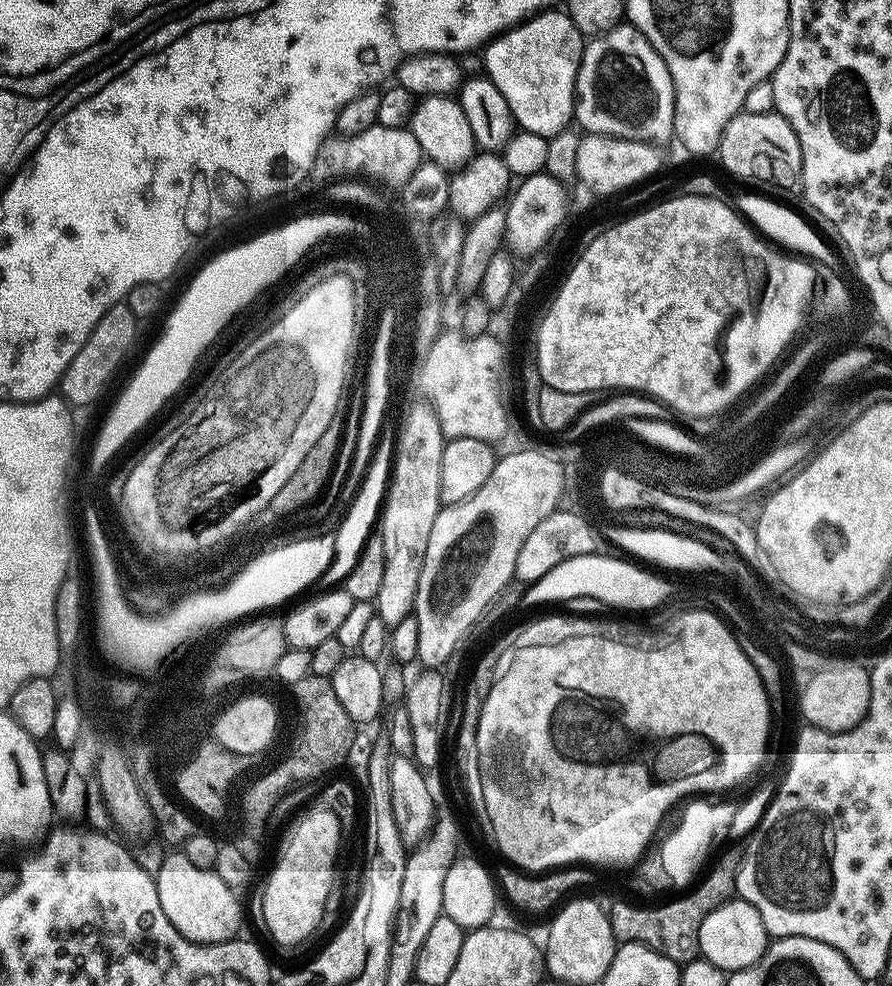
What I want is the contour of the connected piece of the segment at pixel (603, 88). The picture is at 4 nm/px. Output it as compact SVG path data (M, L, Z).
M622 22L617 28L611 28L609 32L604 33L587 41L584 54L580 58L580 69L576 75L576 99L574 101L574 120L584 127L585 133L594 136L613 136L614 138L622 138L623 140L647 140L649 142L664 142L667 136L673 135L672 123L674 122L674 86L670 78L670 70L666 70L666 62L662 62L662 58L654 50L654 46L650 46L650 42L637 28L632 27L627 22Z

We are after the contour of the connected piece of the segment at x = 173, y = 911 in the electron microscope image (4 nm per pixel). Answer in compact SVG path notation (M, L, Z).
M168 854L160 863L160 868L154 874L154 879L160 905L166 918L170 918L173 926L186 939L193 940L195 944L221 944L233 939L239 933L236 932L240 928L240 904L236 901L239 900L237 893L232 892L230 886L226 886L226 882L222 882L222 878L218 878L215 870L194 866L194 862L190 862L190 858L186 858L182 854L176 854L176 856Z

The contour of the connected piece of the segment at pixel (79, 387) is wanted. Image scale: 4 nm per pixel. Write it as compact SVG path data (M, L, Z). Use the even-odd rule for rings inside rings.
M126 302L111 307L91 332L86 345L75 355L58 385L61 397L71 406L86 406L102 392L110 376L129 350L136 336L136 316Z

